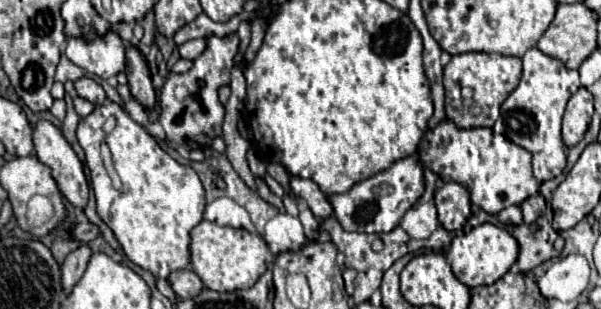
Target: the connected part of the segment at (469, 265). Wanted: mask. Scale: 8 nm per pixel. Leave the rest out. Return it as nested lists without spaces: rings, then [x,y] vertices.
[[[482,224],[472,228],[466,234],[458,234],[452,240],[452,246],[446,254],[448,264],[452,266],[454,276],[464,282],[466,286],[474,288],[474,286],[482,286],[482,284],[494,284],[496,280],[500,280],[512,264],[516,264],[518,260],[518,240],[506,232],[504,228],[498,228],[494,224]]]

